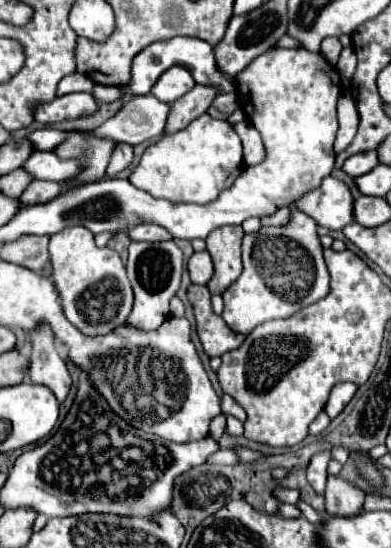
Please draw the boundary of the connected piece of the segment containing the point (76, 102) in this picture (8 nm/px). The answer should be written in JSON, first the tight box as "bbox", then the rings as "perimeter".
{"bbox":[34,93,98,125],"perimeter":[[[70,93],[56,97],[50,101],[50,105],[42,105],[38,113],[34,113],[34,119],[42,125],[48,123],[62,123],[78,117],[88,117],[98,111],[98,103],[92,93]]]}

